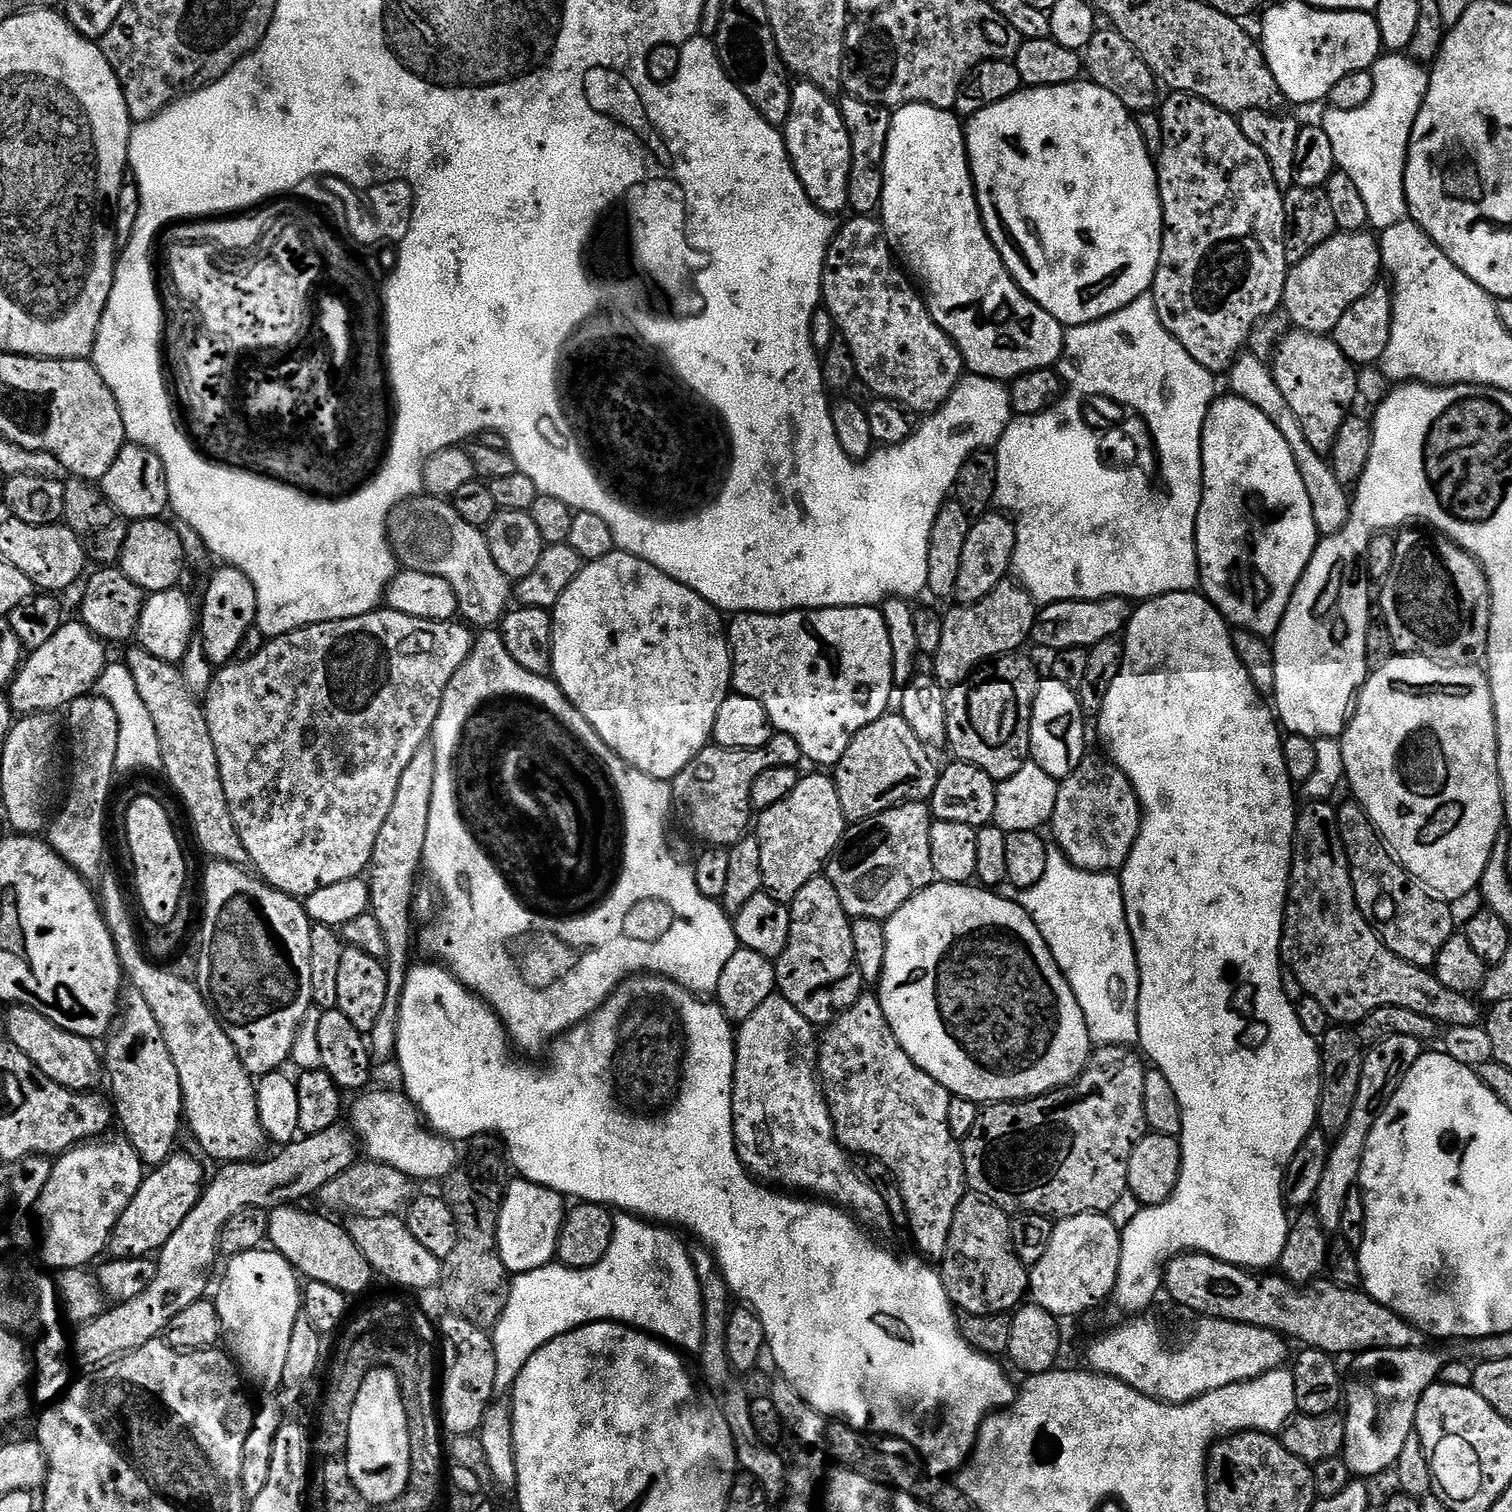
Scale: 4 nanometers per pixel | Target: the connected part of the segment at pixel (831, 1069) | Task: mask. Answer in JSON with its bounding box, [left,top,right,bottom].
[818,994,966,1262]

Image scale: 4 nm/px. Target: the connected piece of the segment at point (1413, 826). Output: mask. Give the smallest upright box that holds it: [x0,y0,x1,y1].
[1340,654,1504,902]

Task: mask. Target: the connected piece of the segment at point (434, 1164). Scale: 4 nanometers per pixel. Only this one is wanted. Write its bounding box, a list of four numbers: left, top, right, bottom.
[352,1091,457,1181]

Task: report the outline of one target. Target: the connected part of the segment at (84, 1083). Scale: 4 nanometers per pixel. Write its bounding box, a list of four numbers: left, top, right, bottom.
[7,1006,102,1092]

